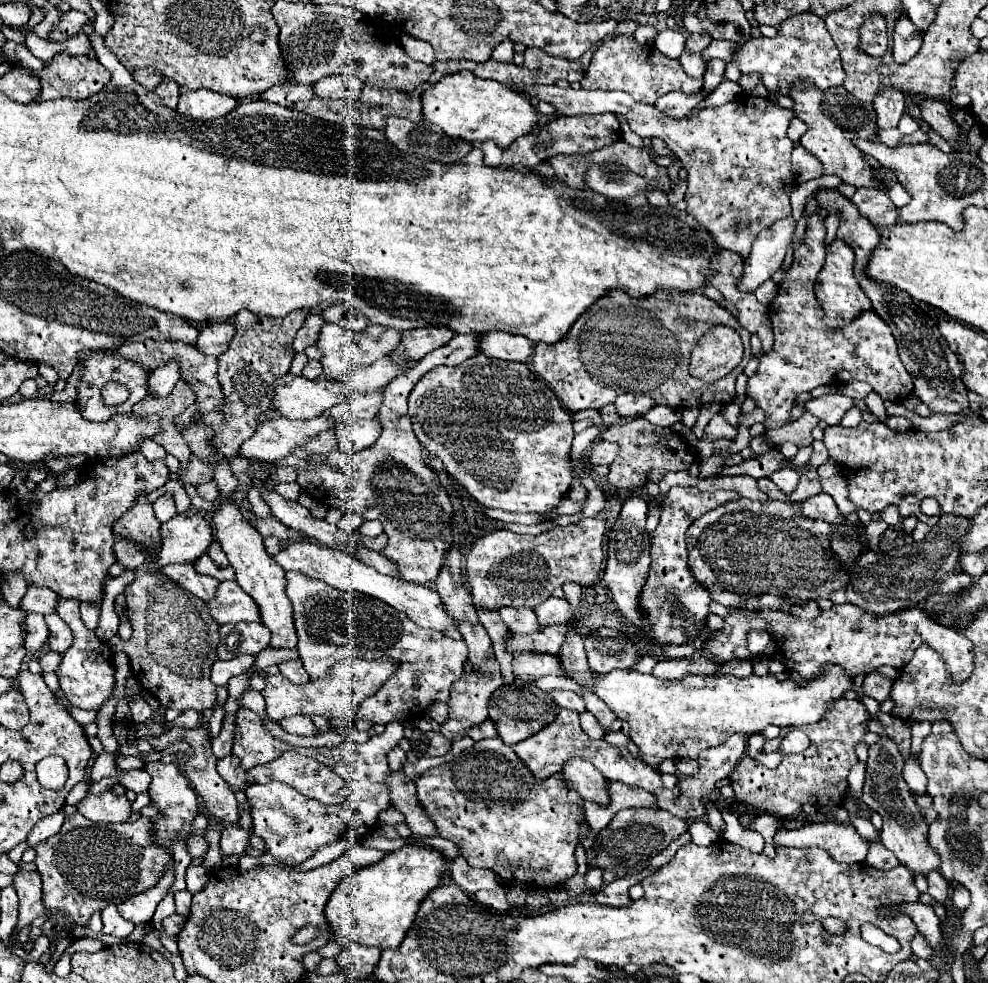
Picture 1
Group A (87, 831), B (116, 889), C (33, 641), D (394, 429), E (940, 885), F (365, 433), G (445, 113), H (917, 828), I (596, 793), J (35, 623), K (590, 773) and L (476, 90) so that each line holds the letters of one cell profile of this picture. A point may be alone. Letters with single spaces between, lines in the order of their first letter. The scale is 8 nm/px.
A B
C J
D
E
F
G L
H
I K

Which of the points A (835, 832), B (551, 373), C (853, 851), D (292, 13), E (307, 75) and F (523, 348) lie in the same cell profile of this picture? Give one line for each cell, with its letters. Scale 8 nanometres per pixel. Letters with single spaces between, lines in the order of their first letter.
A C
B
D E
F

